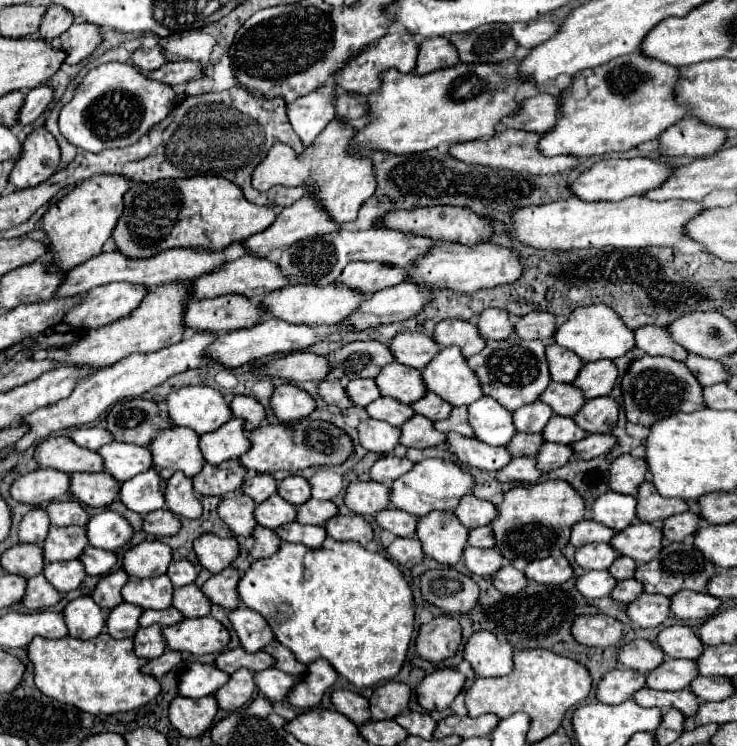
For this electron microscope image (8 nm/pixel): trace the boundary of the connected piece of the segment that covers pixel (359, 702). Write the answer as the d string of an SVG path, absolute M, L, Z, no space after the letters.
M348 689L334 691L332 693L332 703L340 713L344 713L358 727L362 727L362 723L368 723L372 719L368 699L354 693L354 691L348 691Z

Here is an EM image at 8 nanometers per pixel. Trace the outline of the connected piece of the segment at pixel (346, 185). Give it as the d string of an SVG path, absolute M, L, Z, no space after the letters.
M338 119L328 123L328 127L314 139L310 149L304 149L304 153L296 153L286 143L276 143L266 159L256 167L252 175L252 187L258 191L268 191L274 185L284 187L298 187L304 185L310 195L314 195L318 207L322 207L328 217L340 225L356 221L360 205L372 197L376 189L376 177L372 169L370 159L352 157L350 151L350 139L354 135L352 127L342 127Z

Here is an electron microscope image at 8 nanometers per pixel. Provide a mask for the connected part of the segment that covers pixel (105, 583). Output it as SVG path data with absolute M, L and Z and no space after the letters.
M124 569L108 573L104 579L100 579L100 583L96 585L92 599L102 607L102 609L114 609L116 605L120 605L124 599L120 595L120 589L126 585L128 581L128 573Z

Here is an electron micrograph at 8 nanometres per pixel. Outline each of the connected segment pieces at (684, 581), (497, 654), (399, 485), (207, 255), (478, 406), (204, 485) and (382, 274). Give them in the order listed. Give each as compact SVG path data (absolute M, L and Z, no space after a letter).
M692 537L684 539L682 543L672 543L664 539L664 549L660 551L660 555L644 565L638 565L636 571L636 579L644 583L646 593L660 593L666 597L672 597L682 589L706 593L706 585L714 575L716 575L716 565L694 547Z
M476 631L470 641L466 643L466 649L464 649L464 659L474 667L474 671L480 675L480 677L502 677L502 675L508 675L512 669L514 669L514 663L512 663L512 645L508 641L498 641L498 637L490 631Z
M426 459L414 465L412 471L402 475L402 479L396 479L392 485L392 507L402 509L412 515L428 515L430 511L442 509L442 511L454 511L464 495L468 495L476 485L476 479L458 463L446 461L446 459Z
M174 249L174 251L162 251L162 255L154 255L154 259L124 259L120 251L112 253L100 253L86 263L74 267L62 281L62 285L56 291L58 299L66 297L78 297L98 285L124 281L132 285L146 285L146 287L158 287L164 283L194 279L198 275L204 275L206 271L214 271L214 267L220 267L224 263L222 251L190 251L190 249Z
M482 397L468 407L476 437L488 445L508 445L516 433L512 413L492 397Z
M228 459L220 465L208 465L192 479L194 491L200 495L216 495L226 497L242 487L246 475L246 467L238 459Z
M348 263L336 283L364 295L374 295L384 287L402 283L406 271L402 267L382 267L382 263Z

